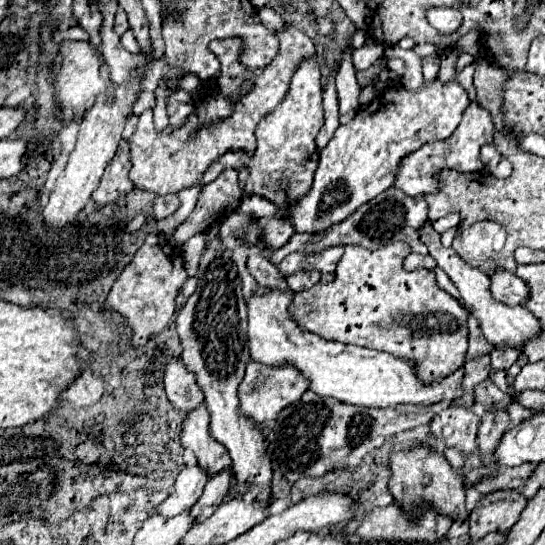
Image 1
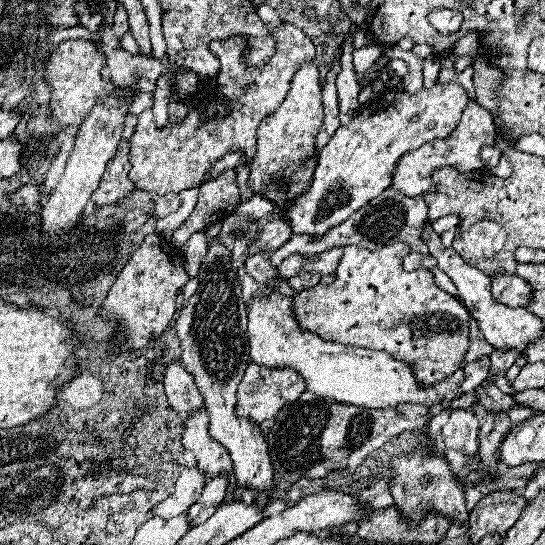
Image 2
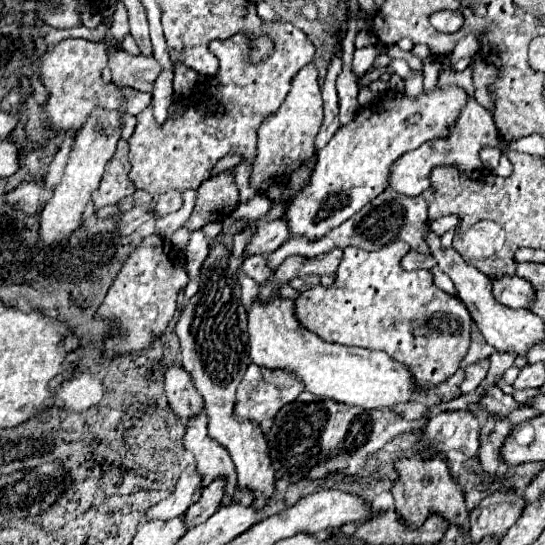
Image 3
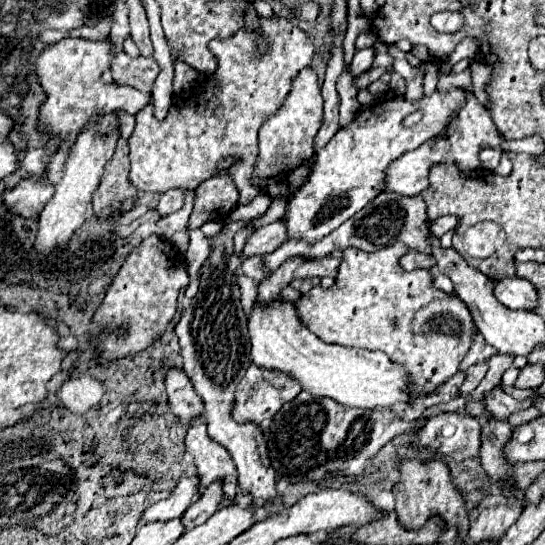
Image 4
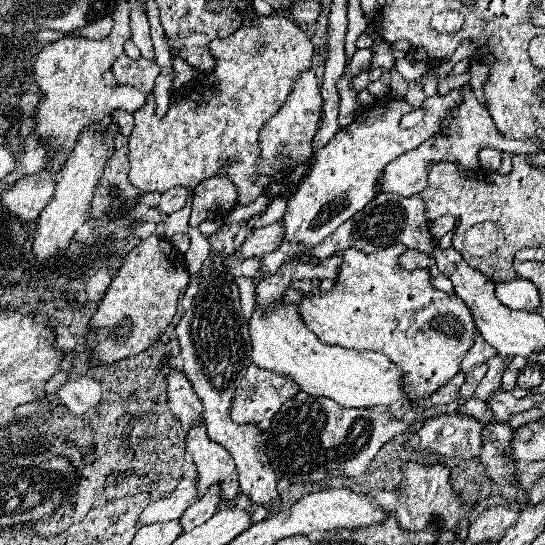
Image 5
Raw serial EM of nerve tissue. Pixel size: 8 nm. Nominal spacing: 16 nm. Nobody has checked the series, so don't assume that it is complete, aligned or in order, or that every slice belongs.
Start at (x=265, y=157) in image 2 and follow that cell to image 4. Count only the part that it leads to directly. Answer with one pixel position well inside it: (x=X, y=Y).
(x=286, y=144)

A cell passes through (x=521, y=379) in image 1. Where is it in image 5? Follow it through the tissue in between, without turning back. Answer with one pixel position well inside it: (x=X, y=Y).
(x=531, y=377)

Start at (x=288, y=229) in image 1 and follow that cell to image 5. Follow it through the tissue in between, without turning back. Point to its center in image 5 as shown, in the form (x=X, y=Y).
(x=265, y=240)

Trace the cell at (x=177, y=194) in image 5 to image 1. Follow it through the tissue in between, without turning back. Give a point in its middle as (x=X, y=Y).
(x=165, y=206)

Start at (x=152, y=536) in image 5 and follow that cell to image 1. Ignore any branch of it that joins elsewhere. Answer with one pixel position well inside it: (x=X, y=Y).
(x=159, y=535)

